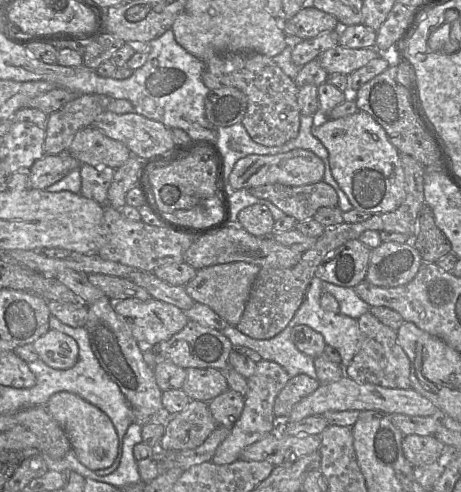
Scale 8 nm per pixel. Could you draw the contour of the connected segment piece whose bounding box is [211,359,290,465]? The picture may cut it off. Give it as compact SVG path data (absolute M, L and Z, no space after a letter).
M262 359L256 363L253 375L247 379L247 393L241 416L231 427L229 435L217 447L211 462L217 465L232 463L239 459L247 447L280 428L281 421L274 414L274 402L289 379L290 376L284 368L275 362Z

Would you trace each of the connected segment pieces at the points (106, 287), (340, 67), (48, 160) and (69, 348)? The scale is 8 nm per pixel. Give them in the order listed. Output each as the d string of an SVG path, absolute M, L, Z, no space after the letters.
M104 274L87 275L89 282L99 288L113 302L128 298L148 300L150 294L127 278Z
M338 44L321 53L317 60L328 74L349 75L382 54L375 47L352 49Z
M68 152L56 155L46 154L30 167L29 187L45 190L80 166L81 163Z
M48 330L32 345L38 358L54 369L70 369L78 360L79 347L77 342L57 330Z

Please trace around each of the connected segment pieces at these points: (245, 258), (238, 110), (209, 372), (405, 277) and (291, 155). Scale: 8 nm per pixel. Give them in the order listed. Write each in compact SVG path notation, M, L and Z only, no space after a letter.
M231 225L218 232L194 238L184 254L183 262L196 270L230 262L247 262L260 268L285 269L295 266L299 262L302 253L276 242L271 236L257 237L238 225Z
M222 85L210 90L205 100L205 116L216 126L241 123L247 110L246 95L239 89Z
M189 368L182 389L190 400L209 403L228 390L228 384L221 370Z
M382 242L371 249L364 281L384 288L402 286L416 276L422 262L412 242Z
M296 148L288 152L273 155L251 154L239 159L230 175L229 186L233 190L279 183L287 186L301 186L323 180L325 166L323 161L312 151Z

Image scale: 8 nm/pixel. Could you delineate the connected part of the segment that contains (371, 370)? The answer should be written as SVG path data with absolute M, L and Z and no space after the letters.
M365 313L358 320L361 332L361 346L346 369L346 376L360 384L374 384L393 389L410 389L410 361L397 341L397 332L384 325L371 313Z

